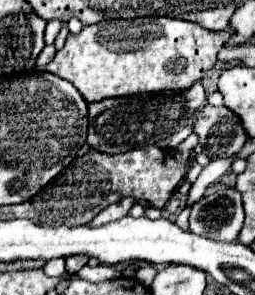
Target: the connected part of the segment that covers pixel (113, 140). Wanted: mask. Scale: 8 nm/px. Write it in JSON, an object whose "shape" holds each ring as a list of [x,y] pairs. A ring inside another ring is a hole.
{"shape":[[[194,82],[188,90],[168,90],[152,94],[134,94],[124,98],[104,98],[88,106],[88,144],[106,154],[120,154],[138,146],[166,140],[186,124],[192,124],[206,104],[202,82]]]}

